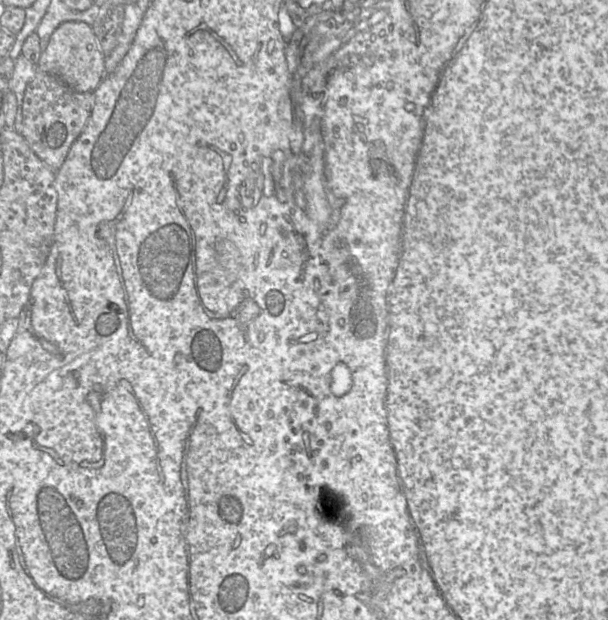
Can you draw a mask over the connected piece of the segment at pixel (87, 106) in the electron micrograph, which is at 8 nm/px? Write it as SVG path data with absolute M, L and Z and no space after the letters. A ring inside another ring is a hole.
M37 67L35 77L24 93L21 134L34 153L51 169L57 171L63 165L70 147L85 128L93 104L93 92L77 92L58 77L38 70Z

